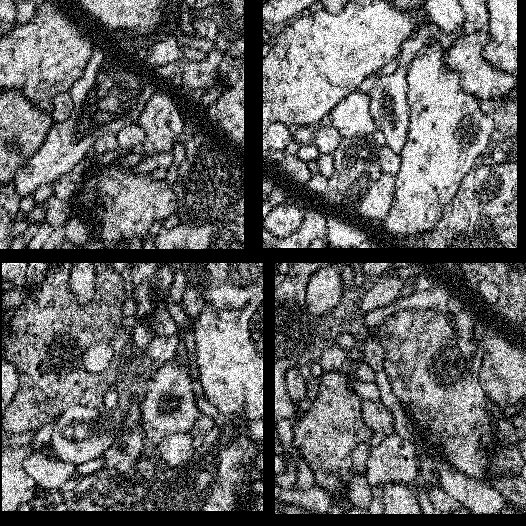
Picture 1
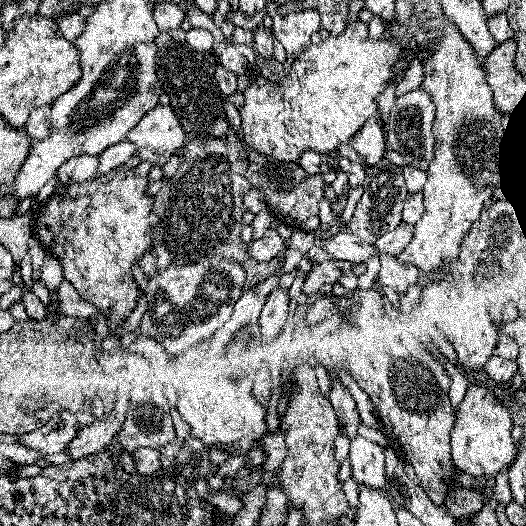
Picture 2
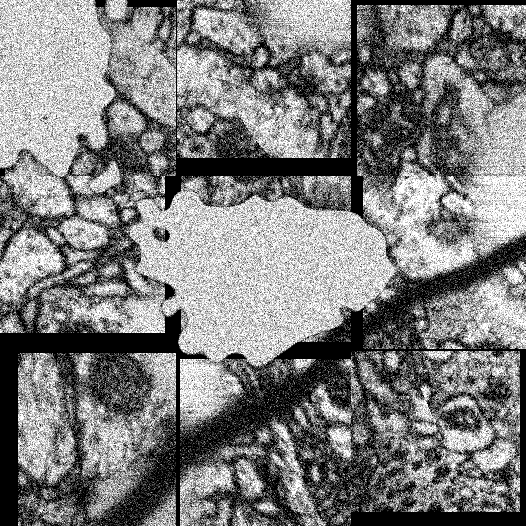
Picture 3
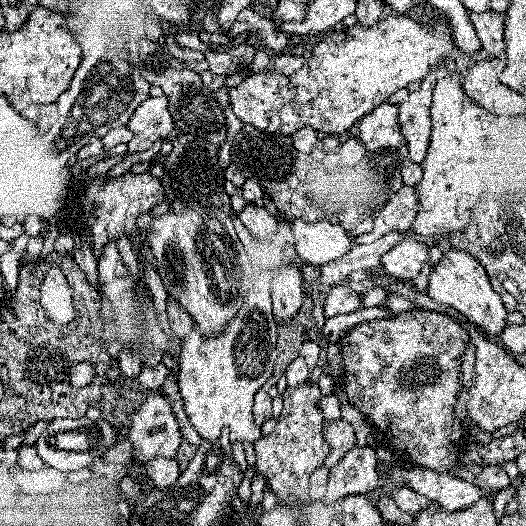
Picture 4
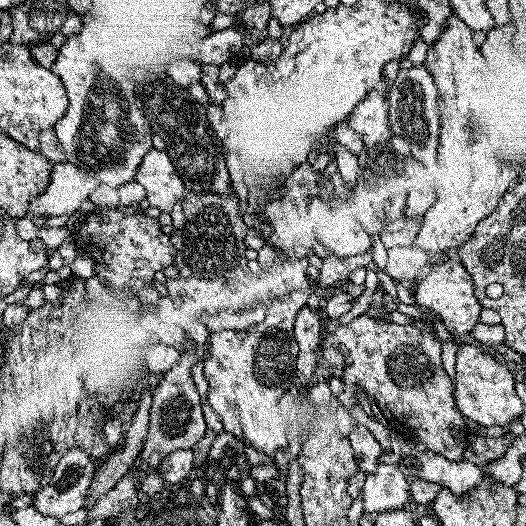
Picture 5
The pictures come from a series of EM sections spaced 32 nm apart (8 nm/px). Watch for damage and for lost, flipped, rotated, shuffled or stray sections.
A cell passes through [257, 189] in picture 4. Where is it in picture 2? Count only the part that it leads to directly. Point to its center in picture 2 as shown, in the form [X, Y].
[263, 220]

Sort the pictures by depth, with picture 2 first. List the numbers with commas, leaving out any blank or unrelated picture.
2, 5, 3, 1, 4

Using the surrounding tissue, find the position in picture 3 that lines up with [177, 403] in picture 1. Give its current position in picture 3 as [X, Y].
[332, 385]

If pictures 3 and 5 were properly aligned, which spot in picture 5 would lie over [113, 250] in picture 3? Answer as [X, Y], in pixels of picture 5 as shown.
[382, 275]

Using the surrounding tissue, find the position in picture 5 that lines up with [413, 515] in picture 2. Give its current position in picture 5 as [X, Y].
[425, 482]

